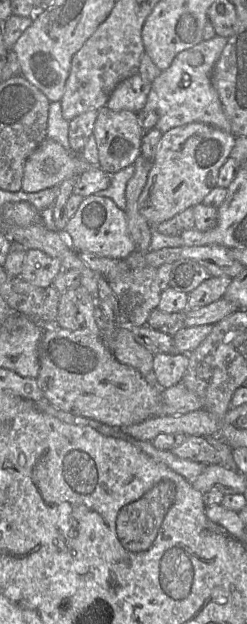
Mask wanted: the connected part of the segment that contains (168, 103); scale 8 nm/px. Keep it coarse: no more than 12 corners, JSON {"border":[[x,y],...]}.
{"border":[[228,38],[178,53],[142,111],[161,134],[192,122],[226,132],[211,78]]}

